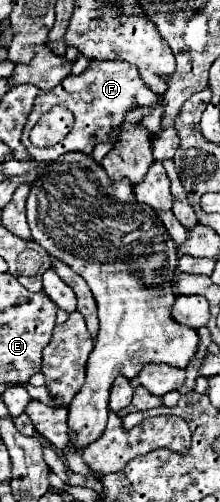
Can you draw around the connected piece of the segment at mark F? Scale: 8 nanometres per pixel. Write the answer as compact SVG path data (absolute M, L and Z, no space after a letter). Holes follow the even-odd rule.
M92 61L88 65L88 69L82 73L82 75L68 75L62 79L60 85L56 85L52 91L44 93L40 91L36 101L34 101L34 107L28 115L28 121L24 125L24 133L22 133L22 145L30 151L30 155L36 159L36 161L56 161L60 155L68 153L68 151L82 151L82 153L92 153L96 141L102 143L108 139L112 127L116 129L116 133L122 131L122 119L126 115L126 111L130 111L132 105L148 105L152 111L152 115L144 117L142 119L142 125L148 129L150 135L156 135L160 131L160 119L162 119L162 99L158 99L158 95L154 95L140 79L138 75L138 69L136 67L130 67L130 63L122 63L122 61L110 61L110 63L98 63L98 61ZM54 105L64 105L64 107L76 107L76 123L74 123L74 129L68 133L66 139L62 139L60 143L56 143L54 147L50 149L38 149L30 143L30 127L36 125L36 121L46 113L50 111Z

